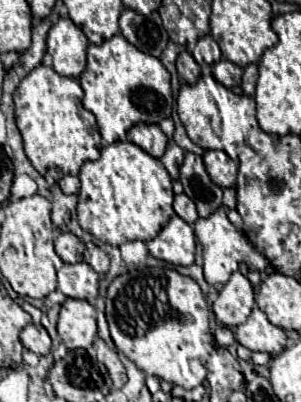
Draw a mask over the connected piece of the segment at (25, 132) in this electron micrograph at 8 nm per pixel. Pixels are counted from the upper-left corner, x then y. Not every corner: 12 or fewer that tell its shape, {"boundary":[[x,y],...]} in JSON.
{"boundary":[[40,64],[16,88],[16,124],[50,182],[100,158],[76,78]]}

